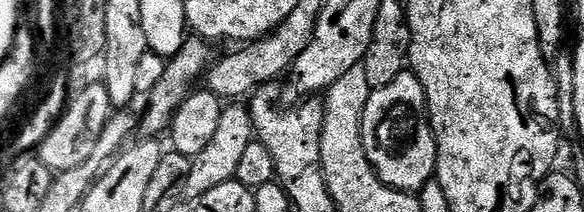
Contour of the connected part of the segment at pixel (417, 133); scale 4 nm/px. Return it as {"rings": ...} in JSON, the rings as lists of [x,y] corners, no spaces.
{"rings":[[[406,70],[395,78],[395,82],[382,88],[374,88],[367,98],[367,106],[363,110],[361,123],[363,150],[377,171],[377,177],[387,186],[400,192],[420,193],[421,187],[434,179],[437,171],[437,143],[433,137],[433,128],[429,124],[429,107],[425,101],[425,91],[417,75]]]}

